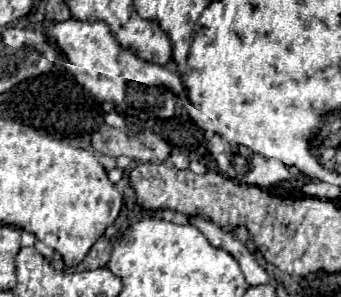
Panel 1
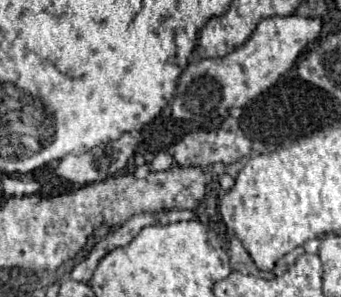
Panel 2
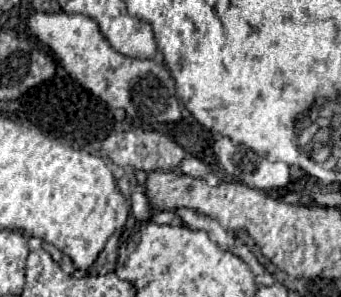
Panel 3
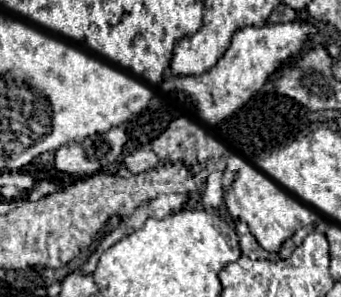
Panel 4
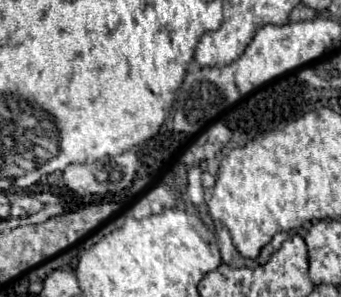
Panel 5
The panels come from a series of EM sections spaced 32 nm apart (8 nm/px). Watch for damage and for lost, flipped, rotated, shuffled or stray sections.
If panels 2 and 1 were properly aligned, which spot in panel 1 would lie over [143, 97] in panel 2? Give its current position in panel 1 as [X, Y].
[218, 107]

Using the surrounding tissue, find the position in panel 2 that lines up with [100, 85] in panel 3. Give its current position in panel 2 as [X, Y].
[254, 85]

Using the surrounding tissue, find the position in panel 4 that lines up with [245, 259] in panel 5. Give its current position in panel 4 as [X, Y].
[264, 252]

